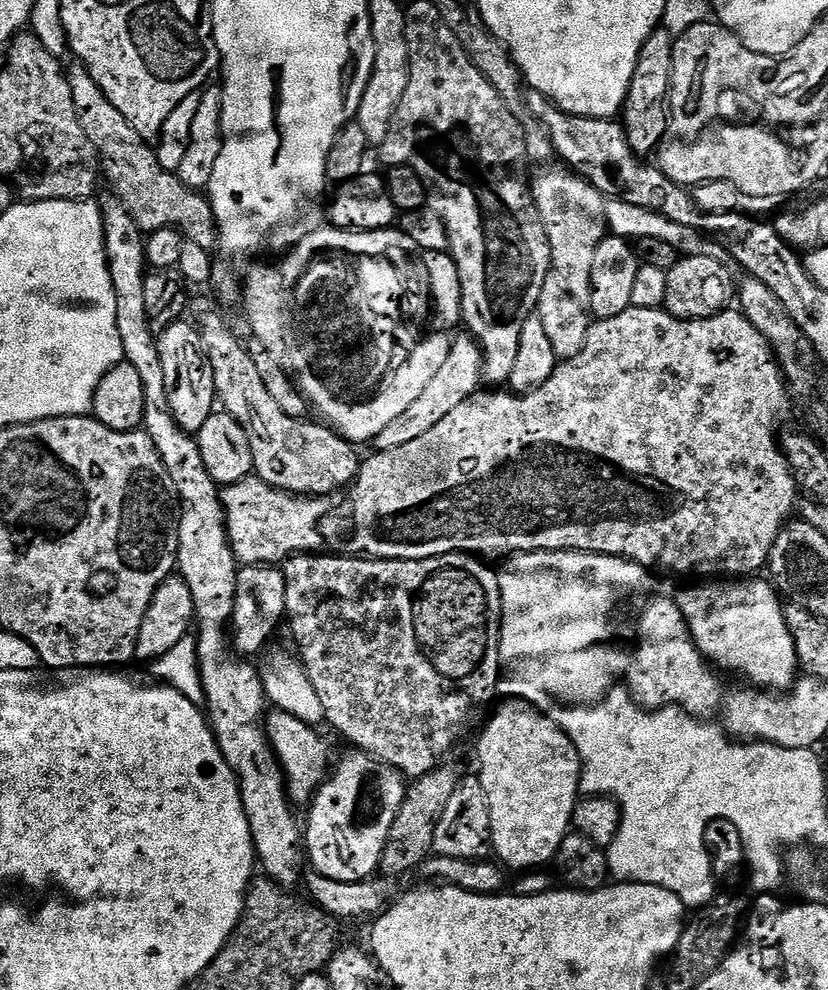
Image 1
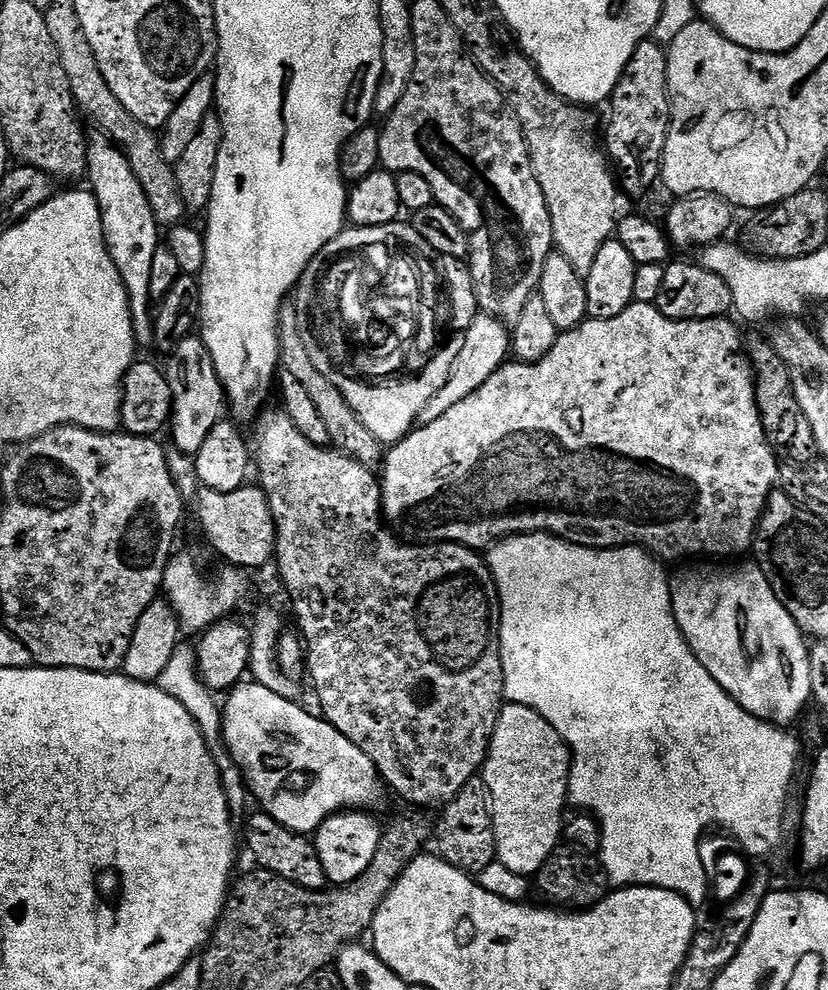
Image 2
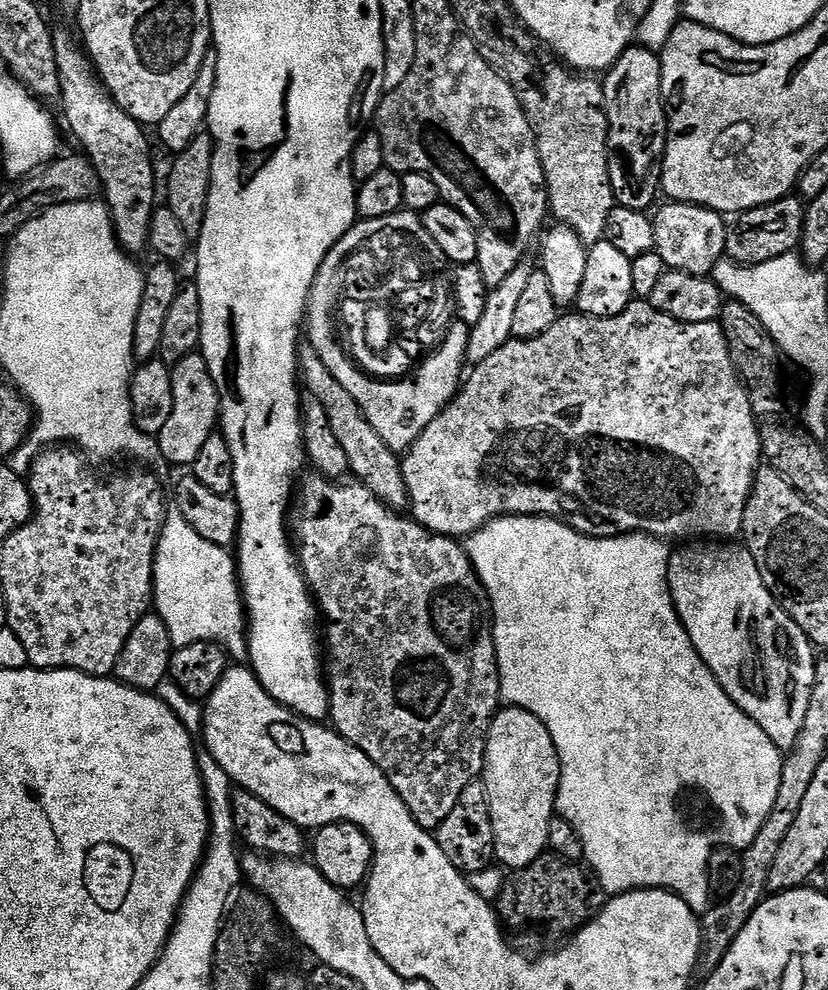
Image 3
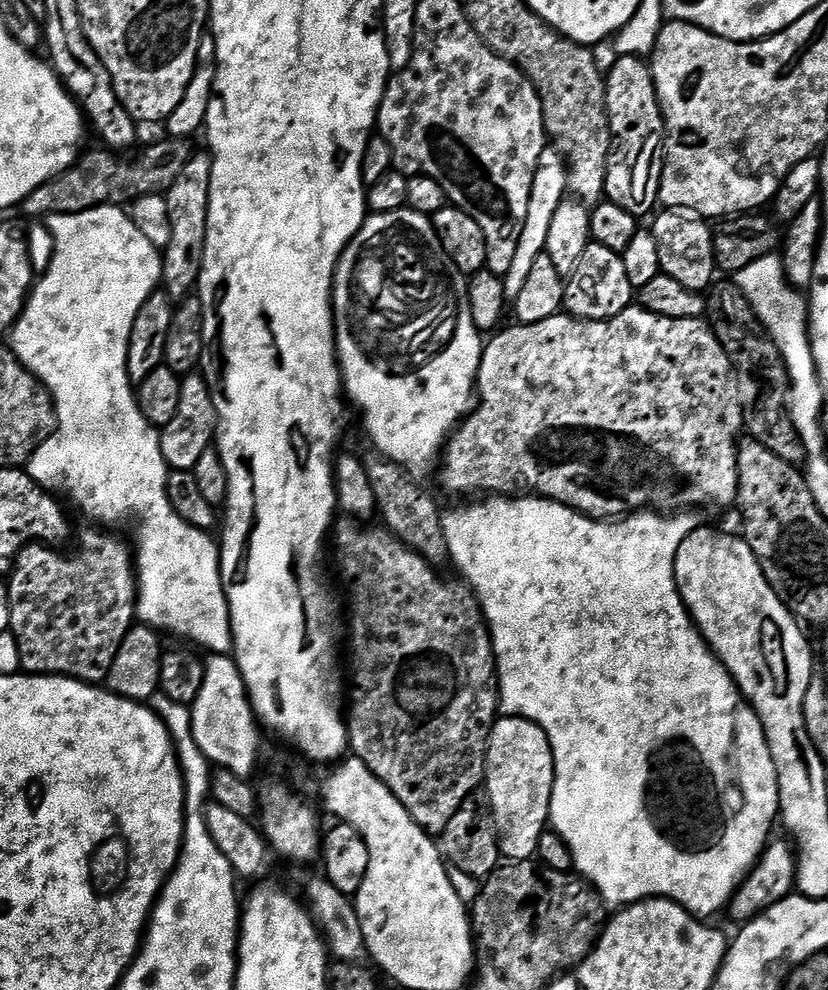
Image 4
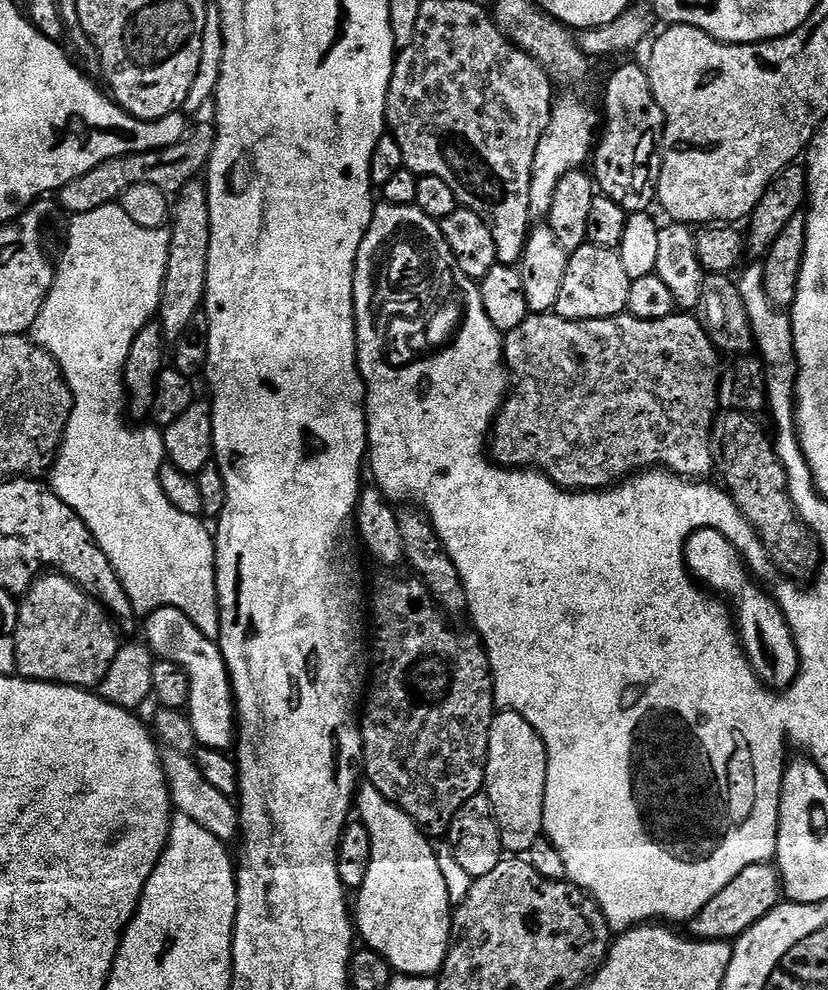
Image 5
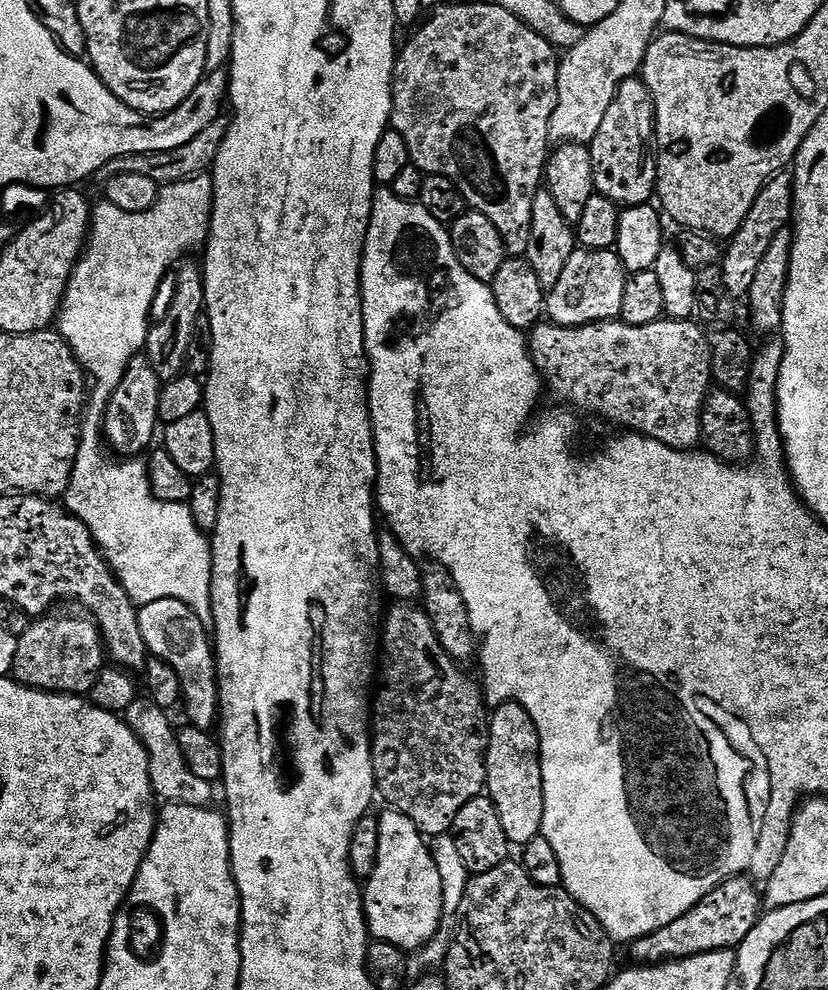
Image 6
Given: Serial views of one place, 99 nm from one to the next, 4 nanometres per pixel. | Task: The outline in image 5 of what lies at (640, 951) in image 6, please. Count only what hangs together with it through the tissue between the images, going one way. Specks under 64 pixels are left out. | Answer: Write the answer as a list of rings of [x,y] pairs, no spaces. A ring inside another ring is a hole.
[[[771,863],[746,866],[730,886],[722,886],[722,890],[718,890],[702,910],[698,910],[690,922],[691,935],[698,940],[735,941],[743,932],[750,930],[750,926],[766,918],[766,914],[770,914],[781,900],[780,873]]]

